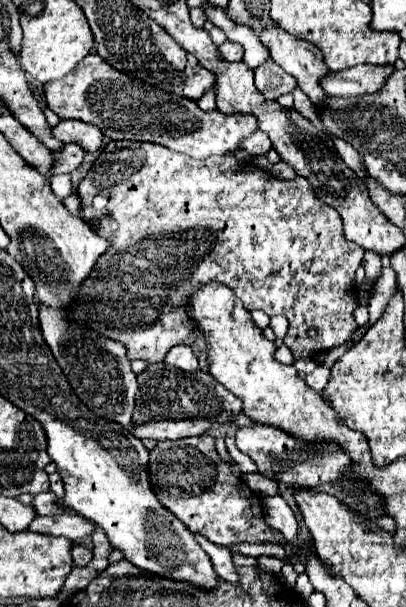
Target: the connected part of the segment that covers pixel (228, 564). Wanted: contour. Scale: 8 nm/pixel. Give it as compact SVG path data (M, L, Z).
M193 534L193 536L199 542L199 546L207 552L207 556L211 558L215 572L223 580L227 580L231 584L237 584L237 568L235 568L233 560L231 560L231 550L215 546L215 544L209 544L209 540L205 540L205 536L201 536L201 534Z

